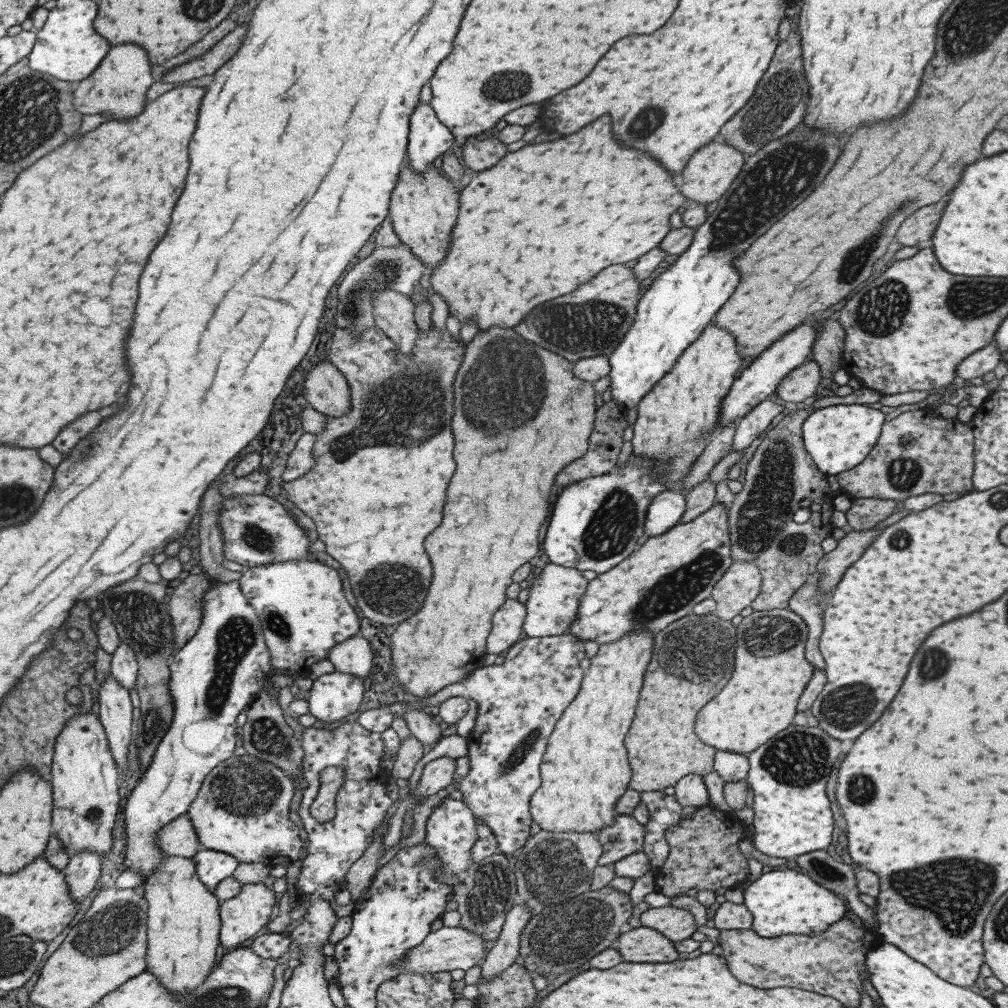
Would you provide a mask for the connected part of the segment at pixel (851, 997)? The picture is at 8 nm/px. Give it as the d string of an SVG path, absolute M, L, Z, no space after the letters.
M848 917L821 932L818 938L810 935L782 935L776 938L760 938L751 928L748 930L720 931L719 945L728 962L728 970L746 984L756 988L804 988L820 992L822 996L832 996L844 1006L858 1006L862 978L869 979L864 959L883 940L874 931L855 926Z

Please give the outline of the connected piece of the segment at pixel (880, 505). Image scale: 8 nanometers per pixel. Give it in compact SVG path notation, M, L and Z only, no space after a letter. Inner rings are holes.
M853 498L853 503L845 512L848 527L854 531L869 530L894 512L896 500Z

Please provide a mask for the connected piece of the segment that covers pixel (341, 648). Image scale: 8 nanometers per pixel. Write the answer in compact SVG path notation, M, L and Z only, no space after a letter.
M356 633L343 643L335 644L327 658L336 671L356 675L362 680L369 674L374 660L370 643L361 633Z

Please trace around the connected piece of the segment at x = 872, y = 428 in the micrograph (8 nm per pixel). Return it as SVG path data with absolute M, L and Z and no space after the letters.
M837 404L811 410L802 425L805 449L813 463L827 475L850 470L860 464L880 438L885 414L863 404Z

